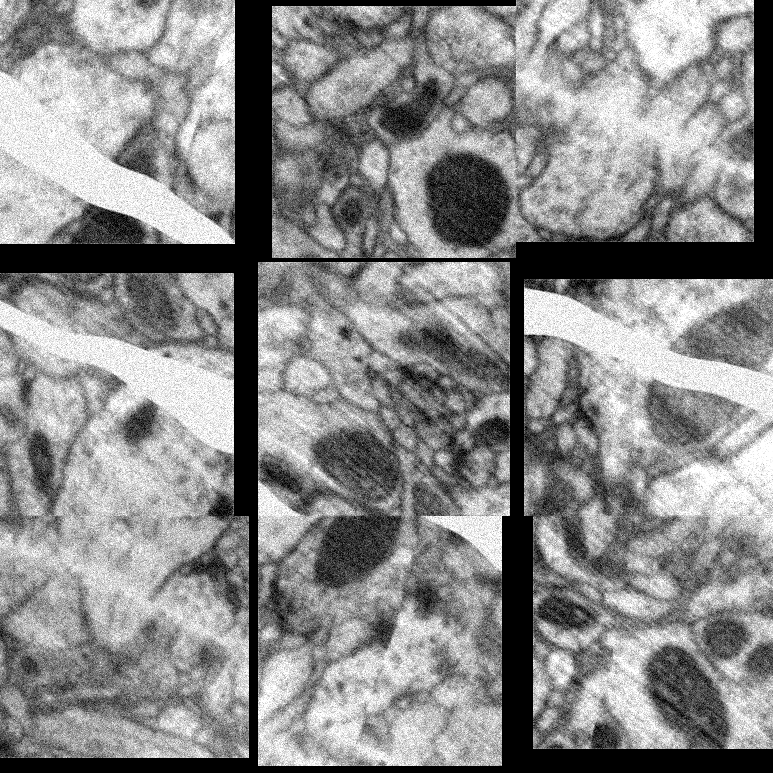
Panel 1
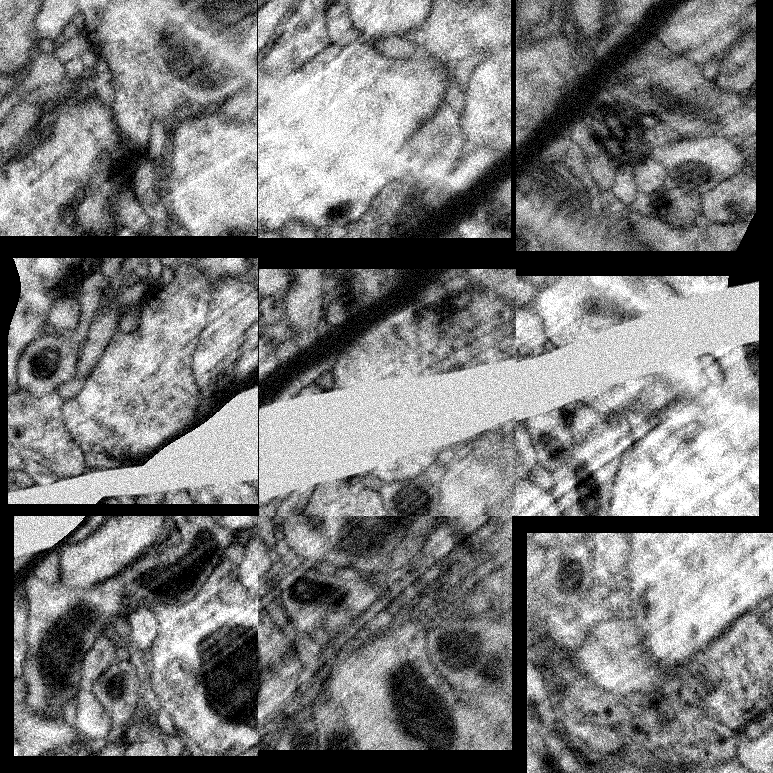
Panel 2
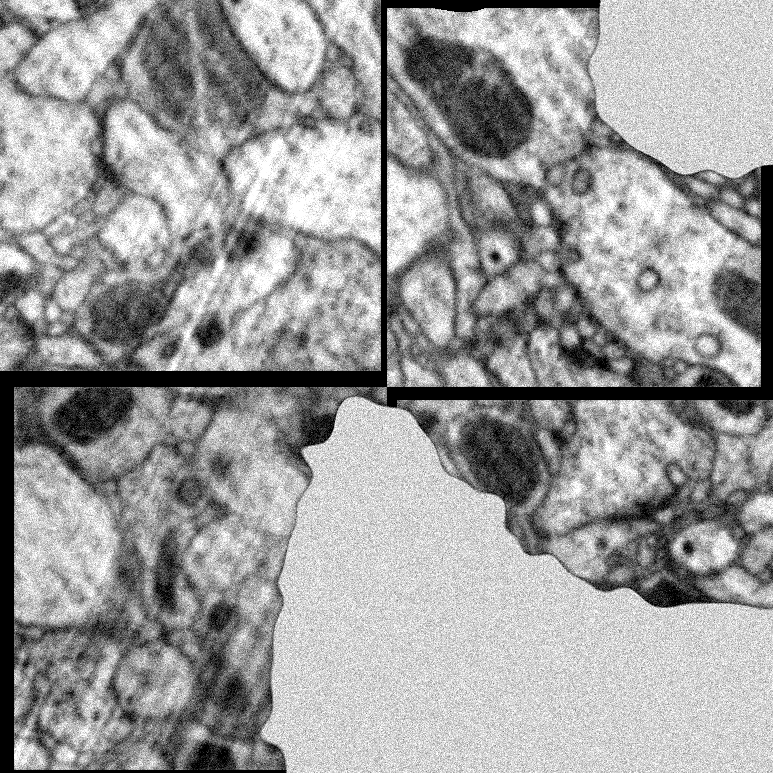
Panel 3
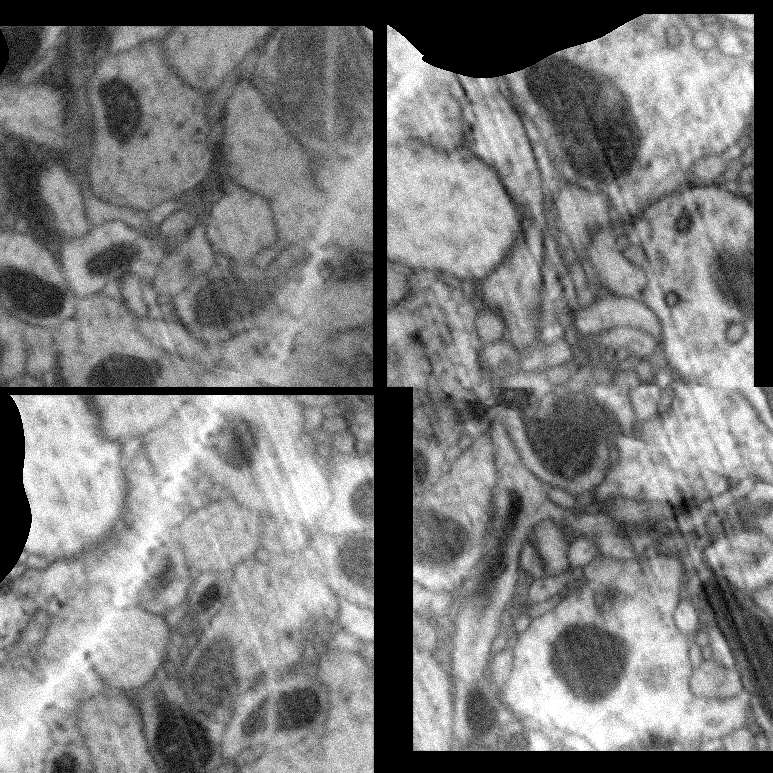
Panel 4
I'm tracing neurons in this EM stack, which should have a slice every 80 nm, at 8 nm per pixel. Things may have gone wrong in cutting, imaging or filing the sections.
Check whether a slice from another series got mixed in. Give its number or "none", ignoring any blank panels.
none

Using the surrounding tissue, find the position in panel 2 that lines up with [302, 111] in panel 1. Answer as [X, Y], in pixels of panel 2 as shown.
[59, 572]

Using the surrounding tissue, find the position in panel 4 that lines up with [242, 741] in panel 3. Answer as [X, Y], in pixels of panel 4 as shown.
[222, 720]

